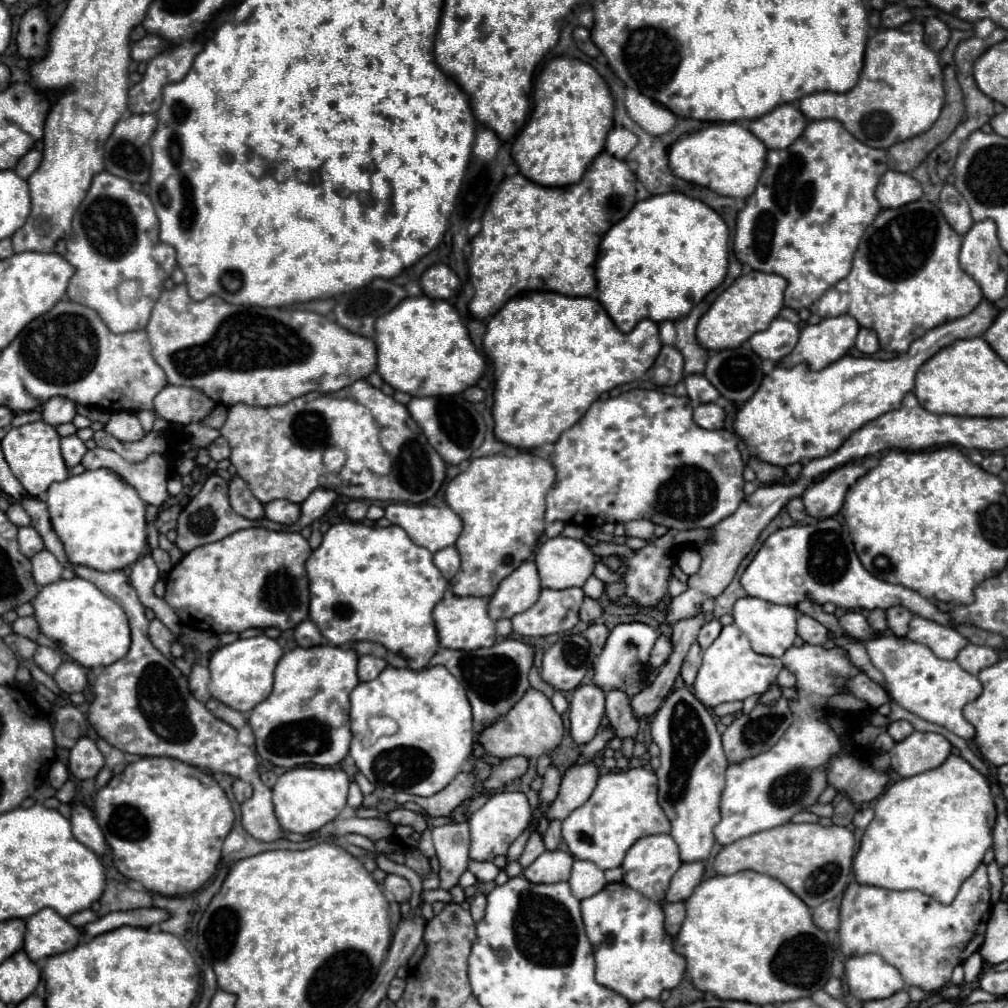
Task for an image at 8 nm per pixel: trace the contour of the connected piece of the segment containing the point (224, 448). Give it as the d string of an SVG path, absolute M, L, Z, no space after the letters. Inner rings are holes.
M217 437L209 447L207 447L207 451L209 451L209 457L211 459L215 459L215 461L221 461L221 459L229 459L229 443L223 439L223 437Z

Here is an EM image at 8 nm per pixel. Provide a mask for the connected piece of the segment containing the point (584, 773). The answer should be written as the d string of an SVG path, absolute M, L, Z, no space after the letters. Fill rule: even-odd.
M593 763L571 765L563 773L559 795L547 811L547 821L551 821L551 819L563 821L567 815L571 815L571 811L581 807L591 797L597 777L599 777L599 773Z

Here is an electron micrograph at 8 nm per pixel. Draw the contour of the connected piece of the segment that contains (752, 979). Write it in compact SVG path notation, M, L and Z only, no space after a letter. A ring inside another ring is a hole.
M755 871L703 879L685 901L685 921L673 943L675 953L683 955L687 961L691 983L699 991L713 993L717 999L747 1001L755 1005L795 1001L823 989L831 975L829 941L825 931L813 923L811 909L781 881Z

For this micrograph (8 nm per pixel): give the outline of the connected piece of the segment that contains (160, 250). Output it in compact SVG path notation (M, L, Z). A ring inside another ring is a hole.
M107 171L97 173L73 217L73 233L67 239L65 259L77 269L69 281L67 295L71 301L91 307L113 333L145 329L157 297L163 291L163 281L175 269L175 249L157 243L159 219L151 199L135 191L127 179L119 179ZM123 281L139 281L135 301L123 303L119 285Z

